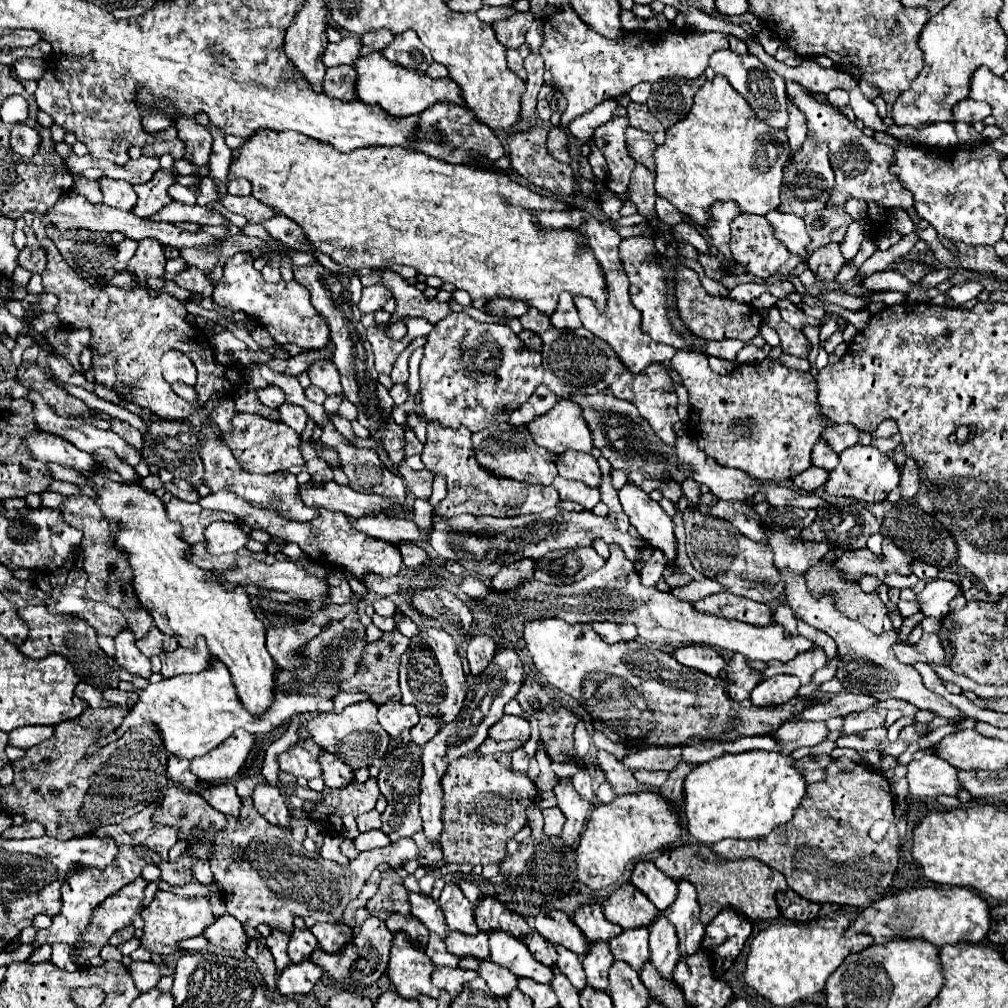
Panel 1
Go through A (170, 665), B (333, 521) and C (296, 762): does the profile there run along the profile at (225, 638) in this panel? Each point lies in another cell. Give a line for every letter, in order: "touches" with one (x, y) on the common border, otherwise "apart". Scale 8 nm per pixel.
A: touches (196, 645)
B: touches (169, 518)
C: apart

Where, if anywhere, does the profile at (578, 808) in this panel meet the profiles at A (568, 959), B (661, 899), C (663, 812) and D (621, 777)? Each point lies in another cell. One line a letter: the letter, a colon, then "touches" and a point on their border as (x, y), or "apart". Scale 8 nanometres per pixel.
A: apart
B: apart
C: touches (584, 826)
D: apart

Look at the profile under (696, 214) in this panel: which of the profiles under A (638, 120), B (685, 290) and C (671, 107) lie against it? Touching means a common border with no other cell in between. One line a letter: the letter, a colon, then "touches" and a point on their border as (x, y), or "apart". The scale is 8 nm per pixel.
A: touches (664, 138)
B: apart
C: touches (689, 110)

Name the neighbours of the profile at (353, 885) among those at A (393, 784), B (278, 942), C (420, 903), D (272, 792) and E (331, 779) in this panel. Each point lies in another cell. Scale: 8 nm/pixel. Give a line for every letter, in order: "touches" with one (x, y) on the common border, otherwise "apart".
A: touches (401, 838)
B: touches (281, 931)
C: apart
D: touches (269, 821)
E: apart

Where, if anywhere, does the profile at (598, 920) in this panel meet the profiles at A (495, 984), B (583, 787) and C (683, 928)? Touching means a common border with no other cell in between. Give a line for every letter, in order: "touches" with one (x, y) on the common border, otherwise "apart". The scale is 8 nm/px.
A: apart
B: apart
C: apart

